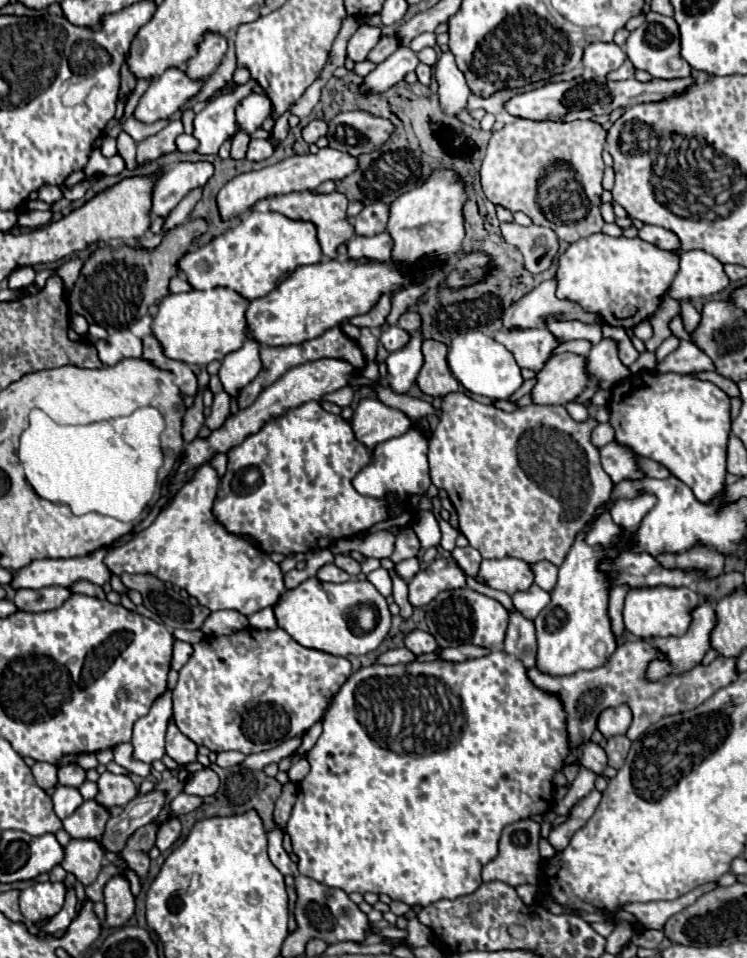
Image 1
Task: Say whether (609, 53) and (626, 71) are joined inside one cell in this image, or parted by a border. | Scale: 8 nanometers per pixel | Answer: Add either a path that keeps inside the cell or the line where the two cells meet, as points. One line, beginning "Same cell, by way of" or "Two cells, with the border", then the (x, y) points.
Two cells, with the border (605, 79), (605, 77), (610, 72), (613, 72), (614, 70), (620, 68), (620, 66), (622, 66), (622, 64), (627, 59)

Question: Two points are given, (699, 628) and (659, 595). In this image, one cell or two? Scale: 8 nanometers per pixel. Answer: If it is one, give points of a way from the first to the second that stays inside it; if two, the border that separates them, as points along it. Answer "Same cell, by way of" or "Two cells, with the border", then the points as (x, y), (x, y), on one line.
Two cells, with the border (651, 641), (651, 639), (658, 636), (682, 636), (690, 627), (690, 612), (698, 606), (701, 599)

